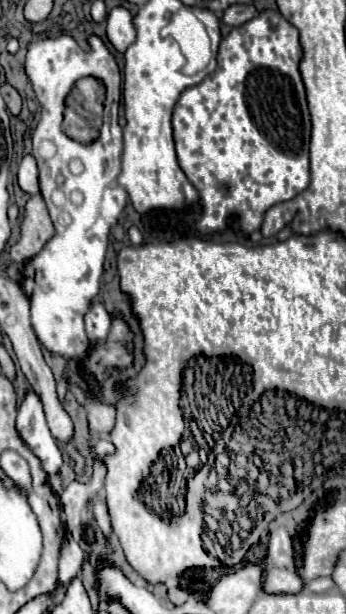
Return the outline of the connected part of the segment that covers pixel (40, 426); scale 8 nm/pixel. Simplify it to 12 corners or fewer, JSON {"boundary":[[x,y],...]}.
{"boundary":[[35,391],[25,393],[16,428],[41,459],[57,473],[63,453],[47,427]]}

